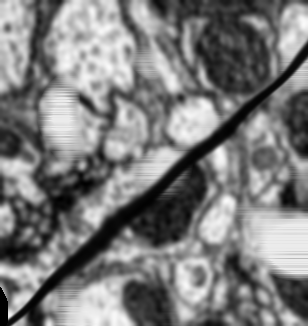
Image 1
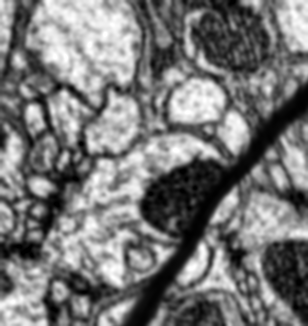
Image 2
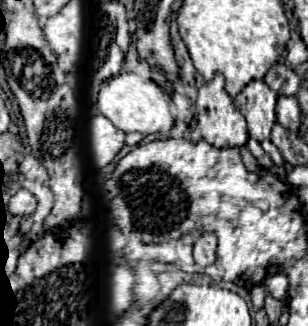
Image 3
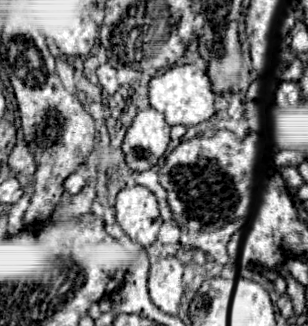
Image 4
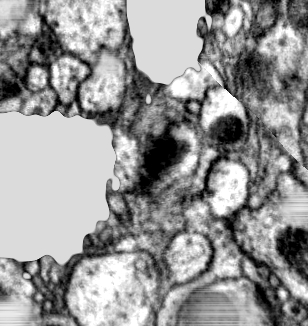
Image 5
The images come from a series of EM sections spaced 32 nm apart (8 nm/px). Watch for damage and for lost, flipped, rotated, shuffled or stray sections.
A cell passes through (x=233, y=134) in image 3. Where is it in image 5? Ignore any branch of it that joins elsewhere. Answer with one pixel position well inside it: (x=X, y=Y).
(x=102, y=93)

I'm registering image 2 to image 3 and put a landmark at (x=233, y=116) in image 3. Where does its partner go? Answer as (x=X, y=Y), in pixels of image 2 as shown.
(x=96, y=126)

